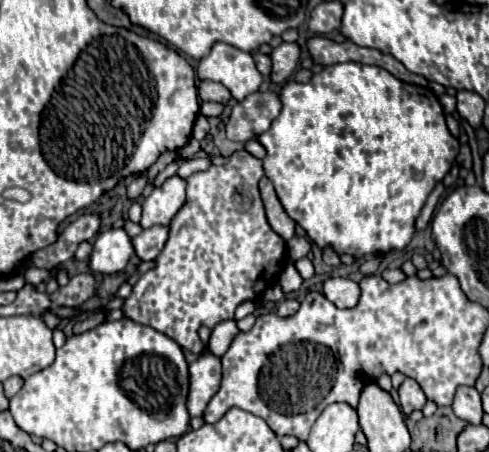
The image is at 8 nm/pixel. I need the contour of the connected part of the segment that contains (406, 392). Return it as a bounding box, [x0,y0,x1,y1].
[398,378,426,414]

